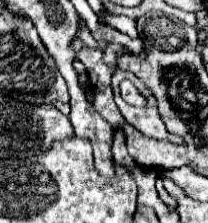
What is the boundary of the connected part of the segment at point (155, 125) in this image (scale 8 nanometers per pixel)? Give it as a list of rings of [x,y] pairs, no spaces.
[[[122,98],[118,102],[124,118],[128,124],[132,124],[134,128],[142,130],[146,136],[150,138],[158,138],[158,140],[172,140],[172,144],[180,144],[180,136],[168,136],[168,132],[164,130],[164,120],[158,116],[158,108],[154,106],[158,104],[158,100],[150,98],[150,106],[148,110],[130,110],[130,104],[126,104]]]

